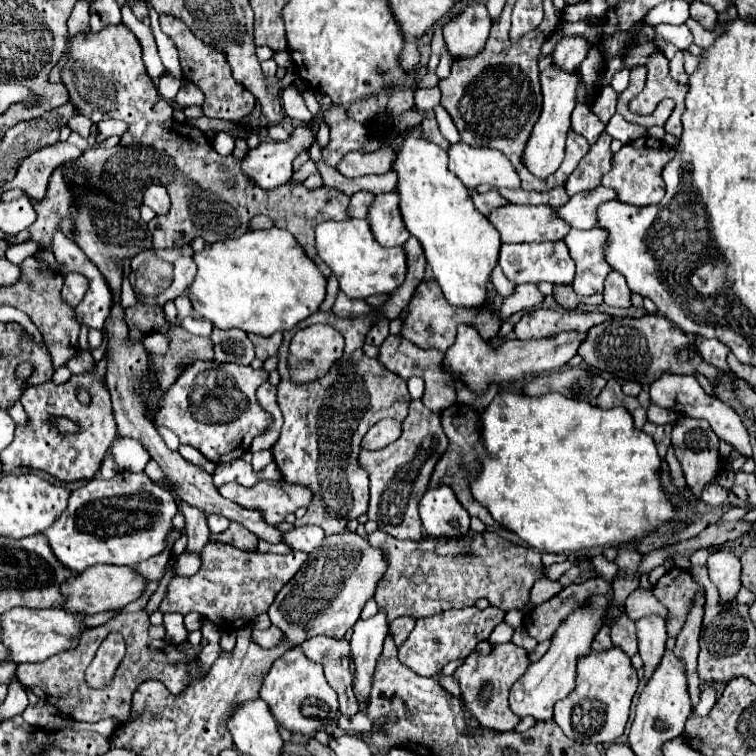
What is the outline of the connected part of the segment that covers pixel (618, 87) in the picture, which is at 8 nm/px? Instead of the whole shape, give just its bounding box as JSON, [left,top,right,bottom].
[611,67,629,93]

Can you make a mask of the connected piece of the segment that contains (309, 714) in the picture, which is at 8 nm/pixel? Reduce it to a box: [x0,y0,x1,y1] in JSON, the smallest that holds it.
[259,647,337,735]

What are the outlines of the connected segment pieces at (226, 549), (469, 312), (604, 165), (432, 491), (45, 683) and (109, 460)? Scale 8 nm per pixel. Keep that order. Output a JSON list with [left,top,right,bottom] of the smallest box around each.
[[159,541,307,629],[401,281,499,353],[565,131,613,195],[419,485,469,537],[17,613,199,721],[99,453,117,479]]

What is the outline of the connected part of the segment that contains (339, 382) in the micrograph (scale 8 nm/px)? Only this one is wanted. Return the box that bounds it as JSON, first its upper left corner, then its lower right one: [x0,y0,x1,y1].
[271,311,411,535]

